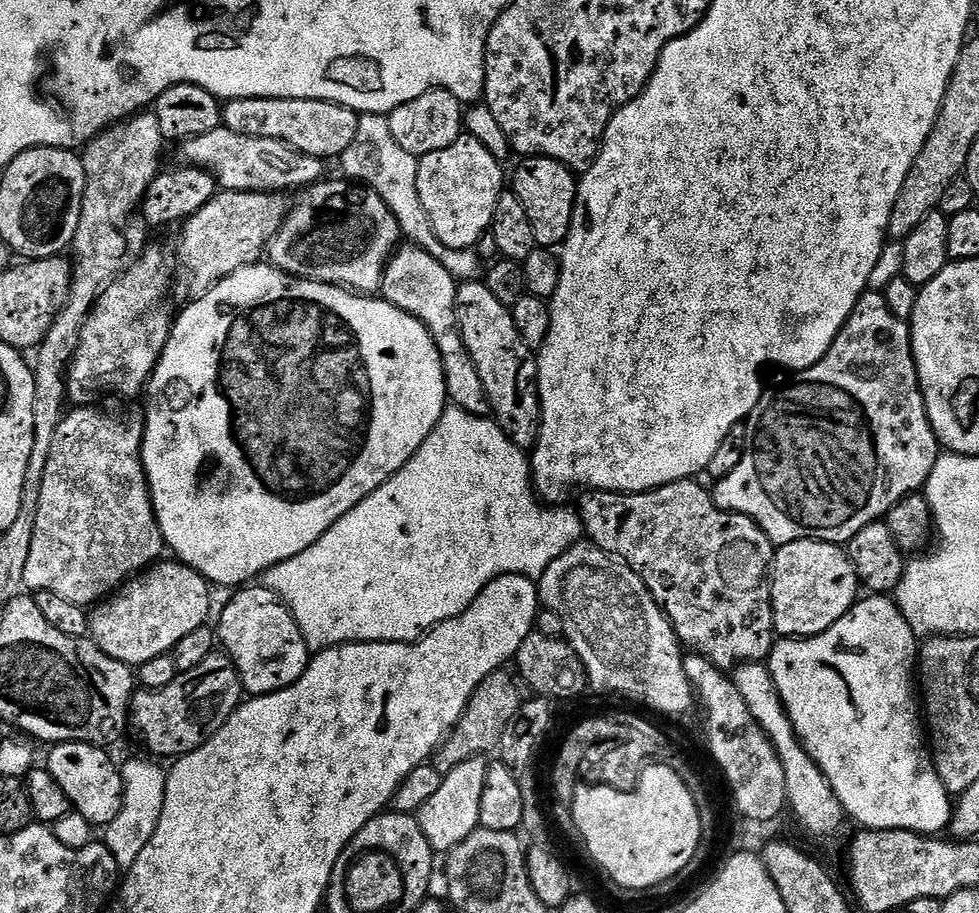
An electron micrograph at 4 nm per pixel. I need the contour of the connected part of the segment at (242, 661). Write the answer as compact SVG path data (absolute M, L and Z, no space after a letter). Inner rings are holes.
M244 586L220 612L218 640L234 662L243 691L249 697L274 694L302 678L308 669L310 649L300 624L280 597L263 586Z

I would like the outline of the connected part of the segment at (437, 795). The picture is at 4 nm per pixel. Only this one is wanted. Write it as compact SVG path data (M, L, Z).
M483 756L462 762L462 766L454 766L454 770L444 773L442 787L434 793L434 798L430 798L430 802L420 808L418 819L422 834L426 834L433 853L451 852L480 827L482 790L486 786L488 766L489 761Z

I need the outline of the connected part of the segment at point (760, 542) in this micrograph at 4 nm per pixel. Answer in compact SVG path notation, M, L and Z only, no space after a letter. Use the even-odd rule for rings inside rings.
M695 479L679 480L673 484L667 484L661 488L655 488L649 492L601 492L599 490L588 490L578 505L580 519L584 522L584 531L587 539L595 547L600 548L609 556L615 556L617 560L623 560L635 570L642 578L642 582L652 592L652 596L658 601L660 607L668 616L668 620L675 626L676 636L681 643L699 656L704 656L714 662L719 668L730 670L744 662L765 661L776 641L775 628L773 626L772 603L769 599L754 600L762 590L762 584L767 581L774 555L774 545L768 539L768 535L760 529L760 525L749 516L743 516L737 512L724 512L716 505L713 493L708 492L702 485L696 484Z

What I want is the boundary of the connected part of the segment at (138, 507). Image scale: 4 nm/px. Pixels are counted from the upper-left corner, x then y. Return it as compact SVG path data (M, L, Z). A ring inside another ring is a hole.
M76 408L67 413L63 422L58 426L58 434L54 434L54 446L50 446L50 462L46 462L46 474L42 478L42 498L38 498L38 518L34 522L34 542L30 542L30 558L26 558L26 574L24 575L24 586L29 593L35 594L38 592L49 592L50 594L58 594L62 598L70 598L70 602L82 604L85 606L95 605L97 602L103 601L105 597L117 591L129 578L136 576L149 569L163 557L163 552L166 552L164 535L158 522L156 521L156 511L152 505L152 495L148 489L148 476L144 473L144 418L145 413L140 412L103 412L100 408Z

